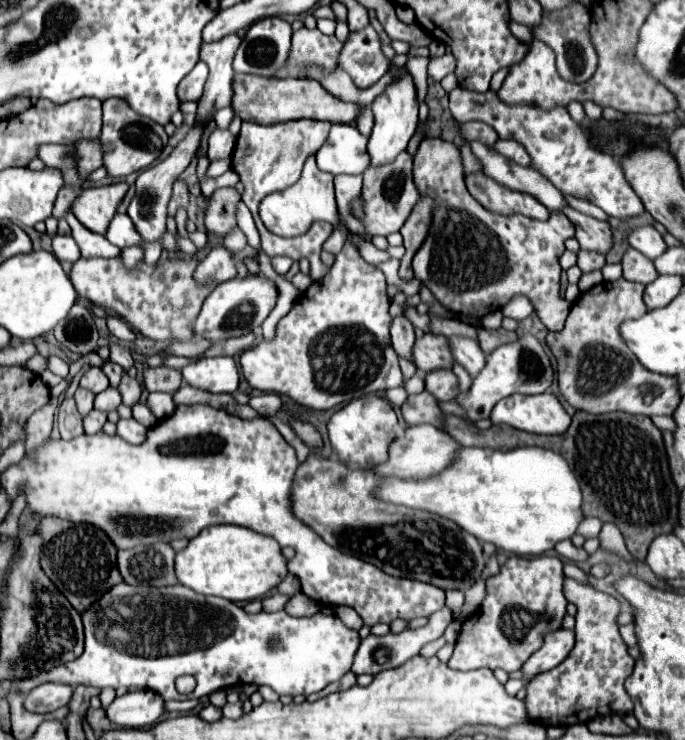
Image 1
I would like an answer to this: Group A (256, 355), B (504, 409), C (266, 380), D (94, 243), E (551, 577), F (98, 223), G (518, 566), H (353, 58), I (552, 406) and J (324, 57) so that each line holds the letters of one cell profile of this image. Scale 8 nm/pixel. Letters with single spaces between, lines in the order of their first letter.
A C
B I
D
E G
F
H
J

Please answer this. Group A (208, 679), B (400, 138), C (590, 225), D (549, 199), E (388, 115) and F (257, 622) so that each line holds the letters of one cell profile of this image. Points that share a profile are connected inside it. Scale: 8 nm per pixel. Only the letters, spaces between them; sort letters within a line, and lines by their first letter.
A F
B E
C
D

